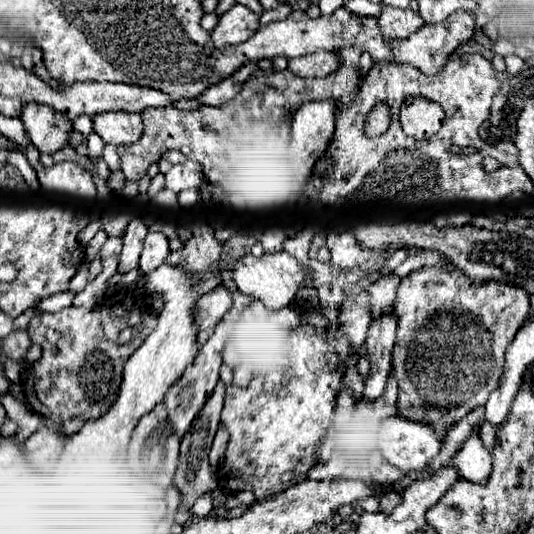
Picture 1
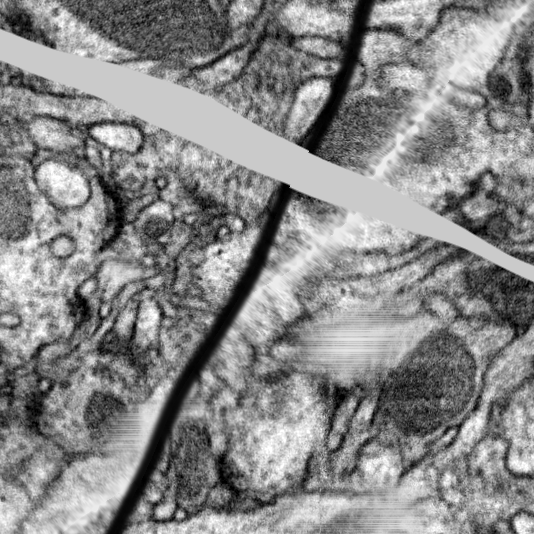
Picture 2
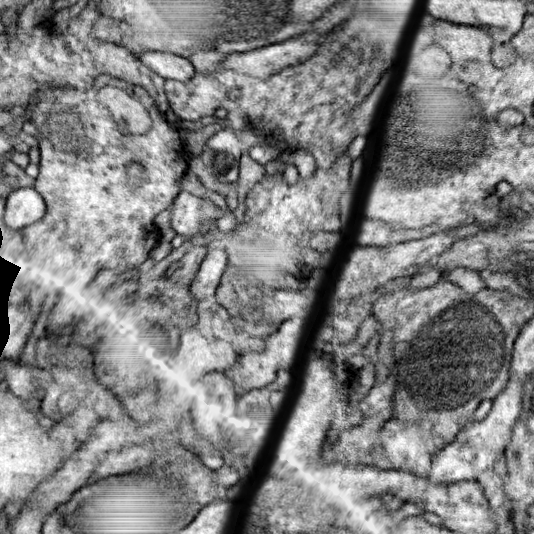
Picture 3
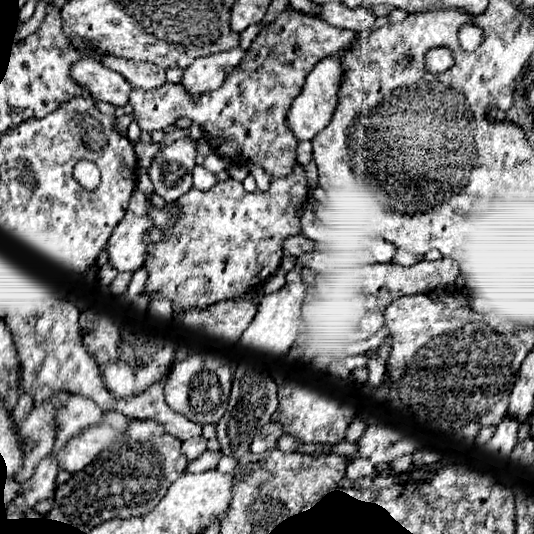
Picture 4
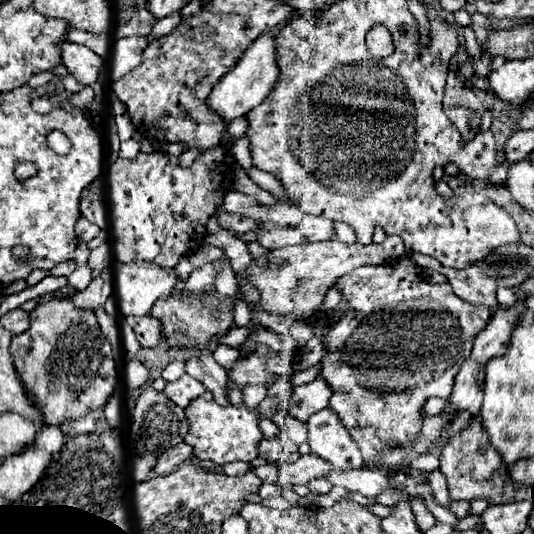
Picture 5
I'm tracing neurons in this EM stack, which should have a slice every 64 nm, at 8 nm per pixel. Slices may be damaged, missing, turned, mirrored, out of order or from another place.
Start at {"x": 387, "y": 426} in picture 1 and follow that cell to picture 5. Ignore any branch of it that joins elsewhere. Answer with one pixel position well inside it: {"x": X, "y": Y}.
{"x": 328, "y": 439}

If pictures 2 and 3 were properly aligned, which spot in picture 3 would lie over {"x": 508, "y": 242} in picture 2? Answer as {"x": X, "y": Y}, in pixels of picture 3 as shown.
{"x": 519, "y": 240}

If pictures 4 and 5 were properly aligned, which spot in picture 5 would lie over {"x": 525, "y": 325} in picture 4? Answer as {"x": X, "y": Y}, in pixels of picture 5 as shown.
{"x": 473, "y": 297}

